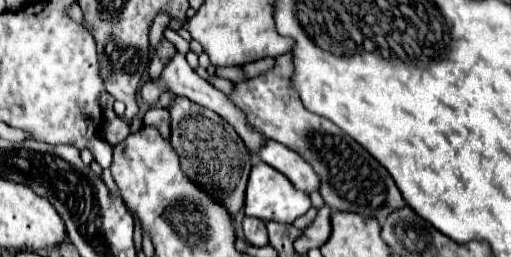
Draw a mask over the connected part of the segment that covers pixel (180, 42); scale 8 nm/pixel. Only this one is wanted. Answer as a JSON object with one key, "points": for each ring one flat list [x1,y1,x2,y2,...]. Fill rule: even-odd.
{"points":[[166,28,164,32,165,39,169,40,171,43,173,43,176,47,176,49,184,54,185,56,190,51,189,42,184,40,181,36,179,36,176,32]]}

